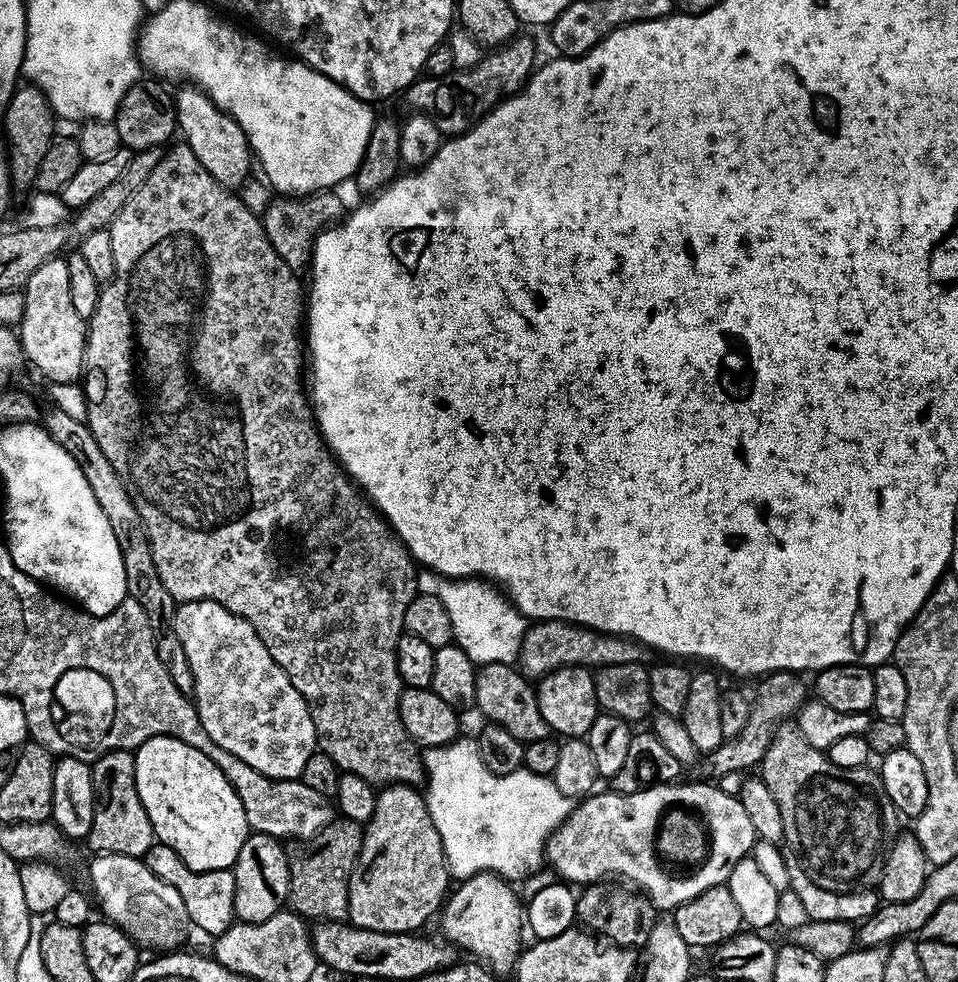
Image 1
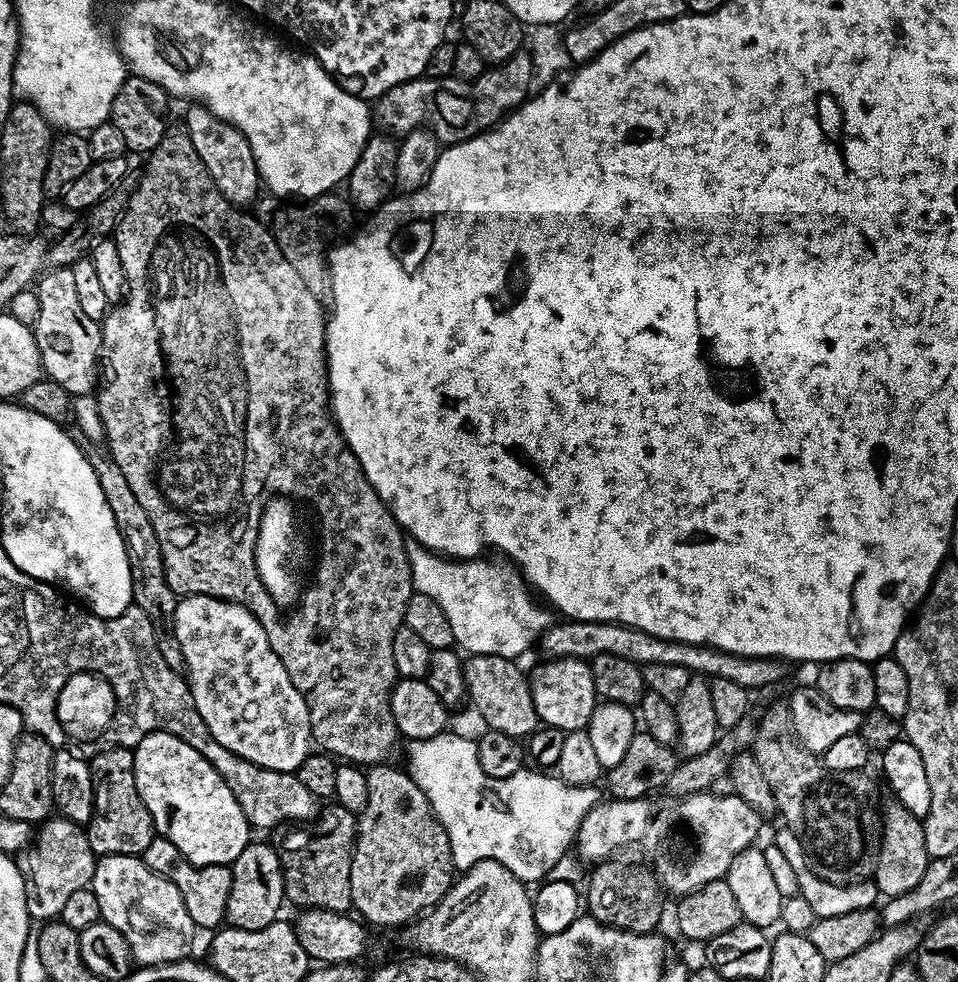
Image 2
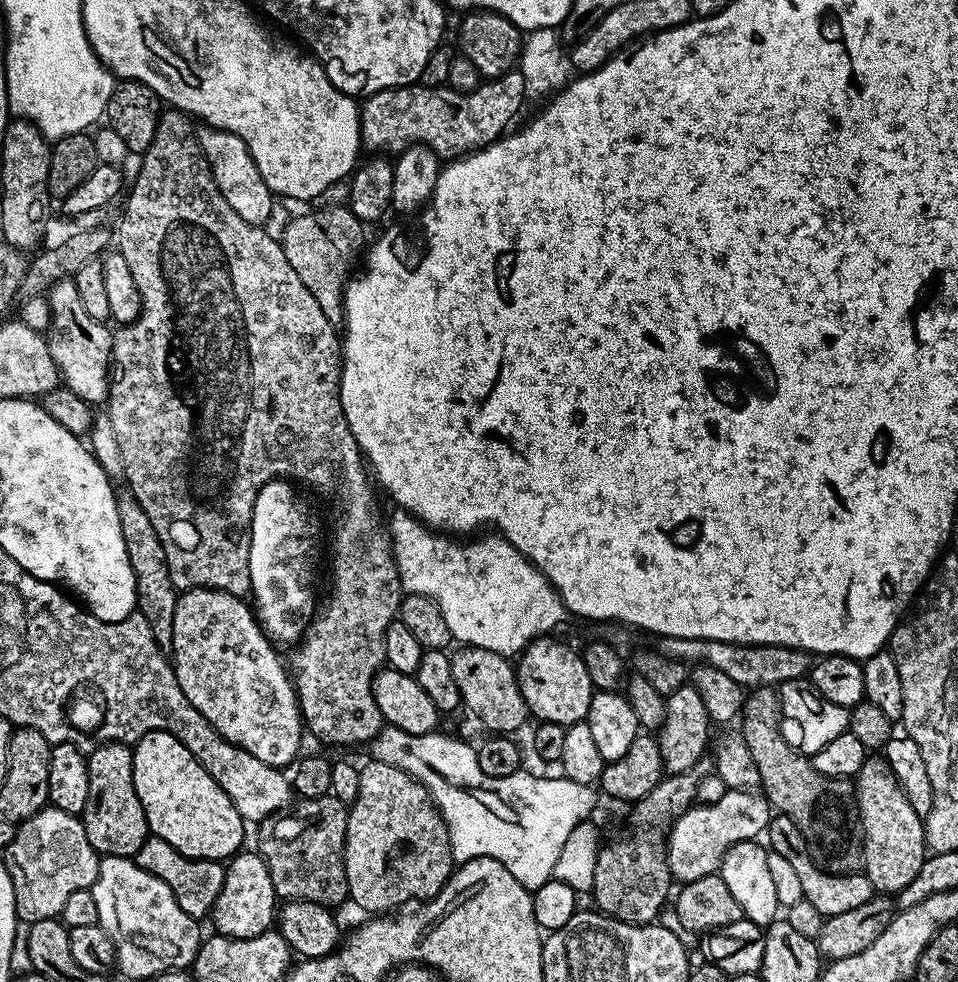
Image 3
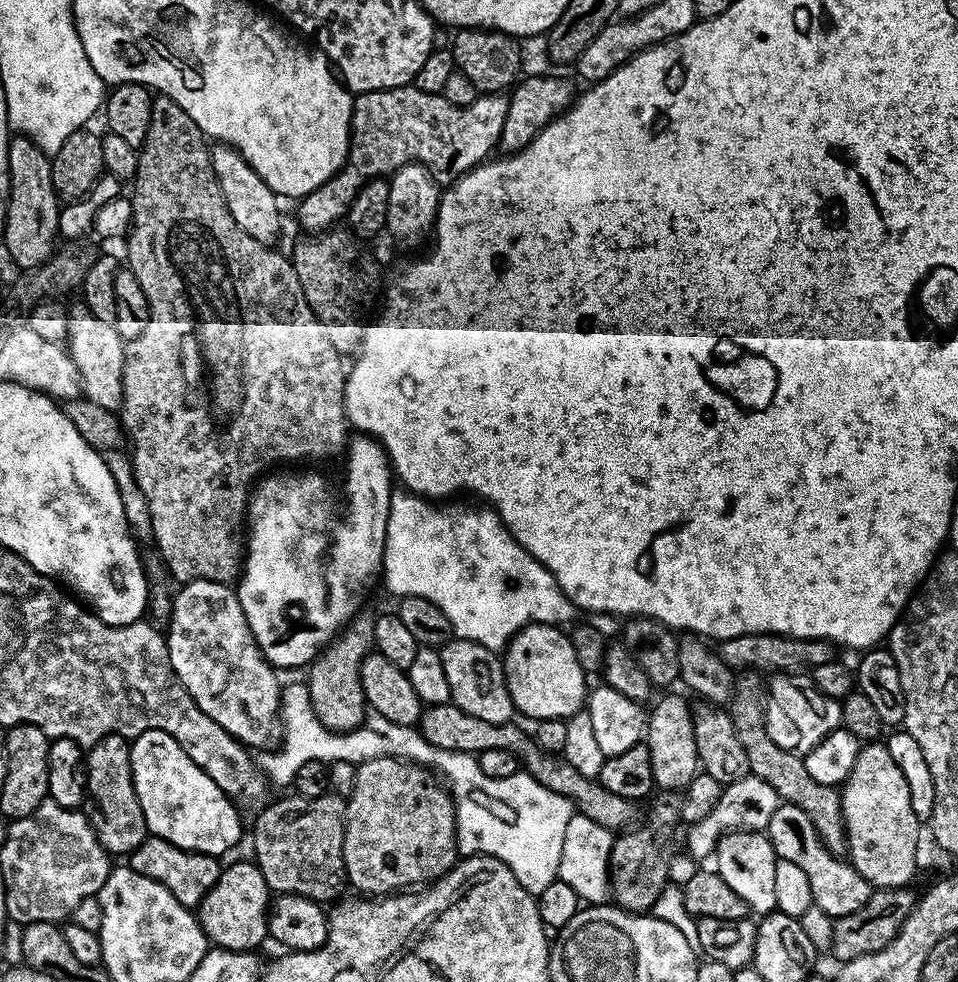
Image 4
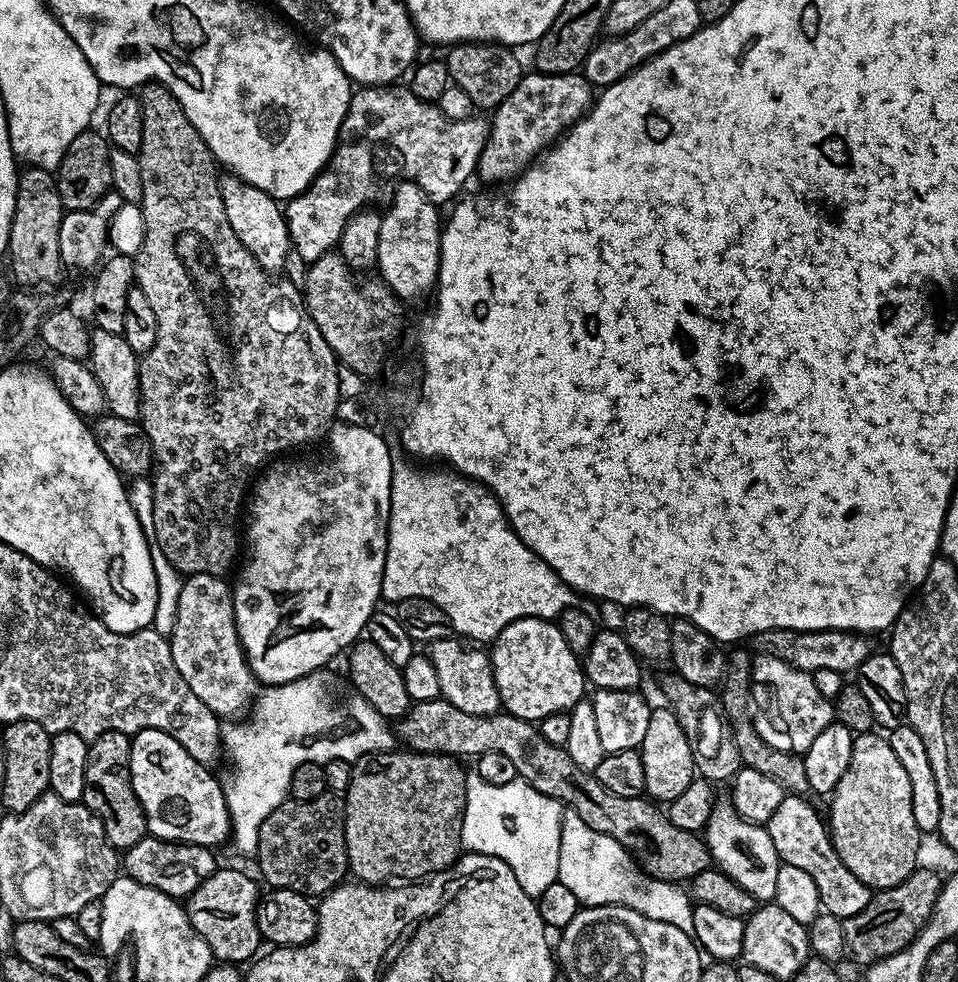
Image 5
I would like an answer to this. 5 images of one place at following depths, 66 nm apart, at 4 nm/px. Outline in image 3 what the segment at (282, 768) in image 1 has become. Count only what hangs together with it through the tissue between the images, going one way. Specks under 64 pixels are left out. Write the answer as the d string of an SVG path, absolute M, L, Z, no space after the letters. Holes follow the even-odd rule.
M193 588L185 591L177 599L176 609L174 610L174 630L172 631L170 663L176 669L178 686L182 690L182 694L186 694L186 698L192 703L194 710L198 710L202 714L202 718L206 718L210 722L210 726L214 726L214 730L219 736L226 738L234 746L238 746L242 750L254 754L254 758L258 758L258 762L266 762L271 768L284 770L287 769L288 763L291 765L301 755L300 728L302 732L302 717L300 715L300 705L293 681L290 679L285 665L283 668L282 665L276 664L276 652L272 649L275 648L273 641L265 636L264 629L260 627L253 609L249 605L247 608L244 603L245 601L241 597L231 596L228 592L220 592L217 588Z

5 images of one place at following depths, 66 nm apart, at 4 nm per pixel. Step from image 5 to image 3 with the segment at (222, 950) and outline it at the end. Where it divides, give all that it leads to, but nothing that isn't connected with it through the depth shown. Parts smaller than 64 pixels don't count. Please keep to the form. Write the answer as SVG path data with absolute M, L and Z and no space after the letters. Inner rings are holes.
M256 850L237 852L227 861L222 890L210 913L210 921L216 927L213 929L219 935L228 936L232 940L258 938L273 927L277 916L278 897L263 856Z

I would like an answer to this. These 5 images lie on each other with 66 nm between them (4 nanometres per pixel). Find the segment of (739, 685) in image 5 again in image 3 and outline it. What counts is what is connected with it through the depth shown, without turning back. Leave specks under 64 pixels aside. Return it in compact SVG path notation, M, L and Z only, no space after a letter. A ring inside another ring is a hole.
M775 687L754 688L745 695L744 711L738 728L743 732L746 747L750 749L754 763L758 766L758 778L764 799L779 815L788 816L796 823L798 830L802 830L808 847L815 853L814 859L817 865L825 872L833 874L859 873L862 868L862 836L858 831L858 809L853 781L818 774L818 770L812 768L809 757L788 745L786 738L780 732L780 697Z

